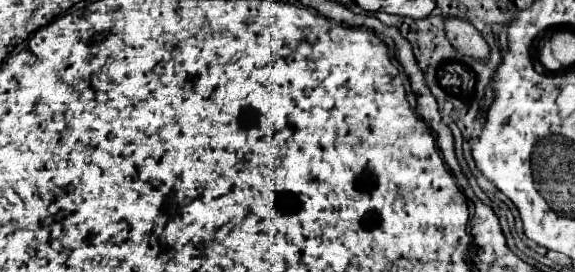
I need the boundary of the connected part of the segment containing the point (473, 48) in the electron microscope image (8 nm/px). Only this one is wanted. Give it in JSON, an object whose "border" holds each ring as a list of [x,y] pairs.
{"border":[[[451,17],[445,21],[445,33],[447,33],[447,39],[451,41],[451,45],[459,53],[465,53],[475,59],[485,59],[489,55],[489,51],[487,51],[489,45],[485,43],[481,33],[469,21]]]}

